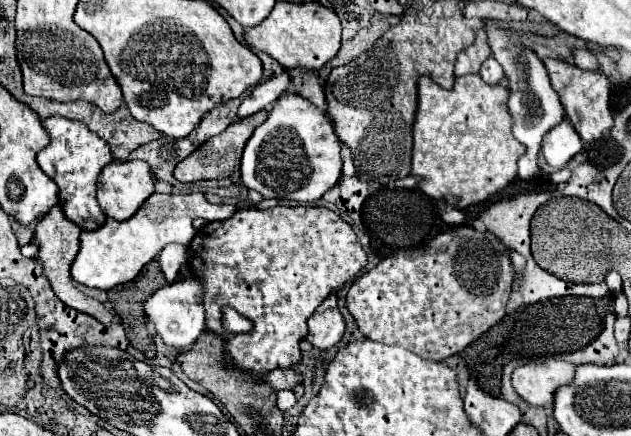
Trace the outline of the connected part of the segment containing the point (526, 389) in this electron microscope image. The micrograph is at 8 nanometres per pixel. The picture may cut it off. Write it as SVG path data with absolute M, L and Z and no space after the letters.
M556 357L530 360L516 368L512 374L514 390L534 406L552 404L554 390L566 382L572 382L574 364Z

